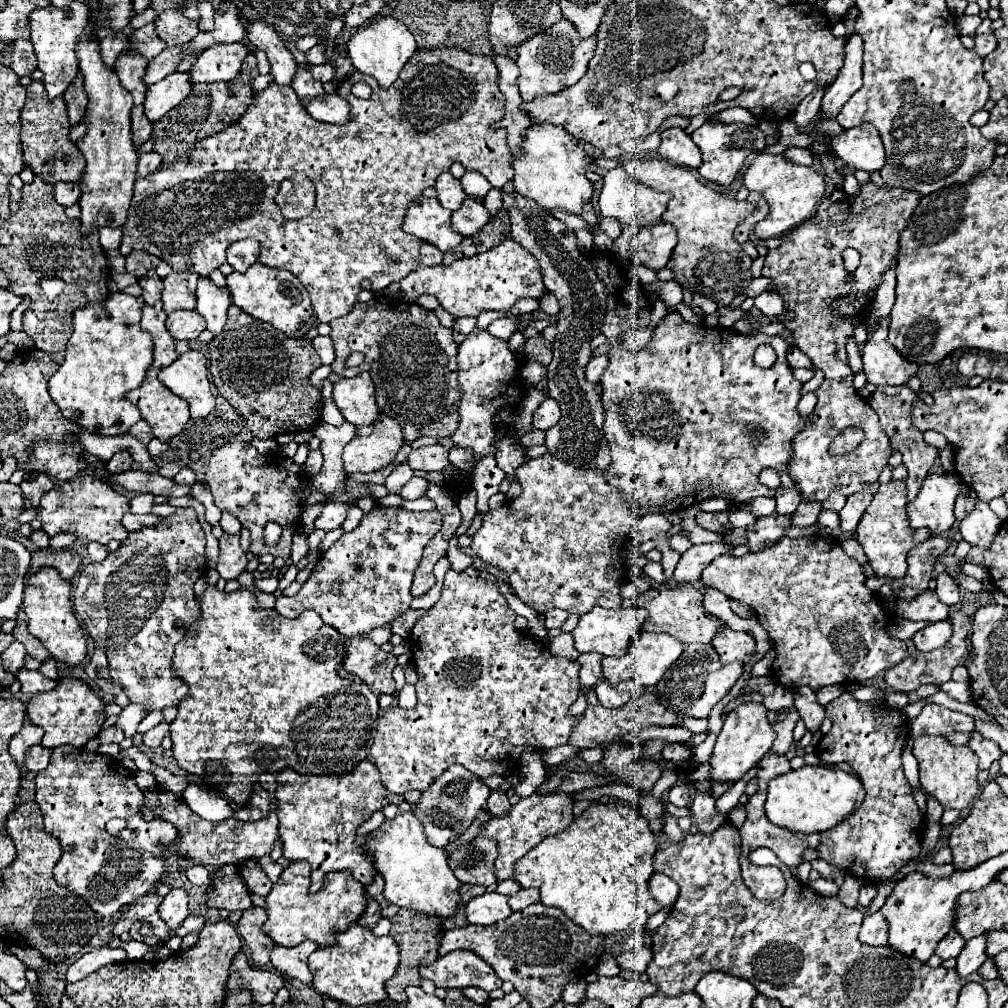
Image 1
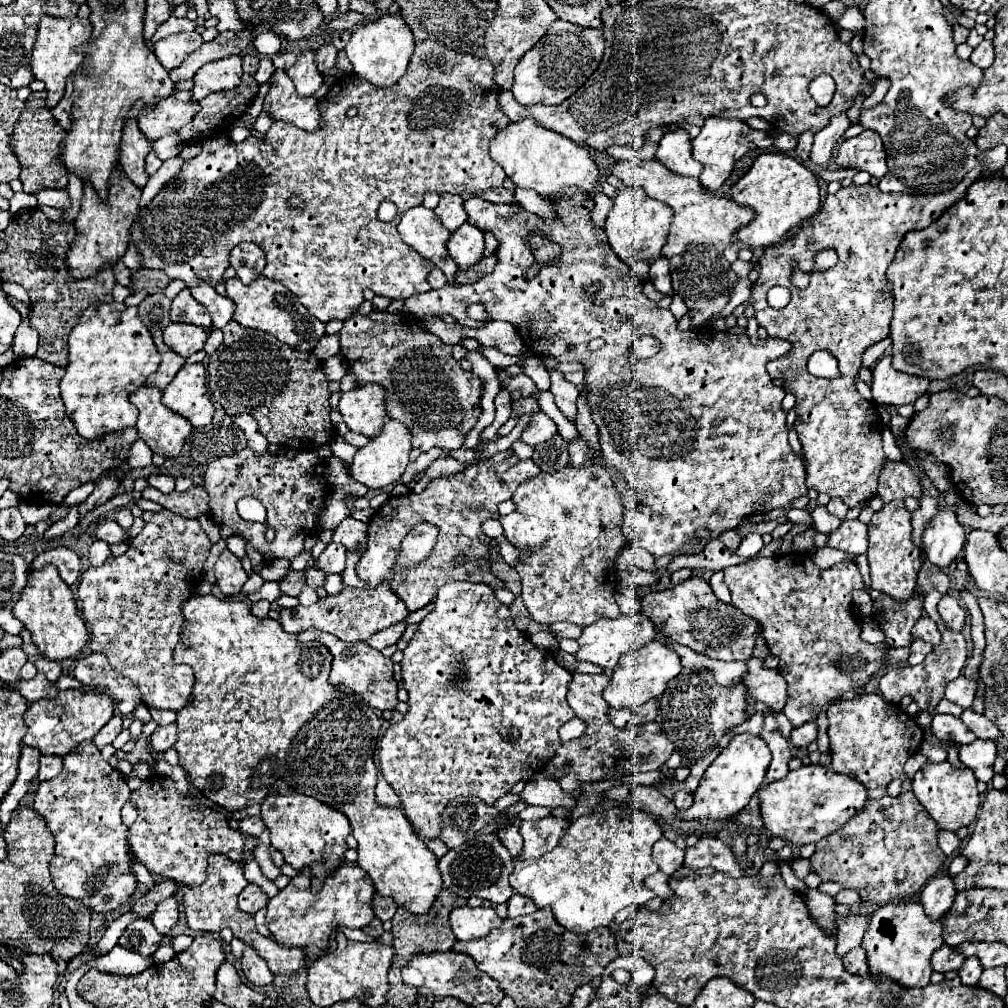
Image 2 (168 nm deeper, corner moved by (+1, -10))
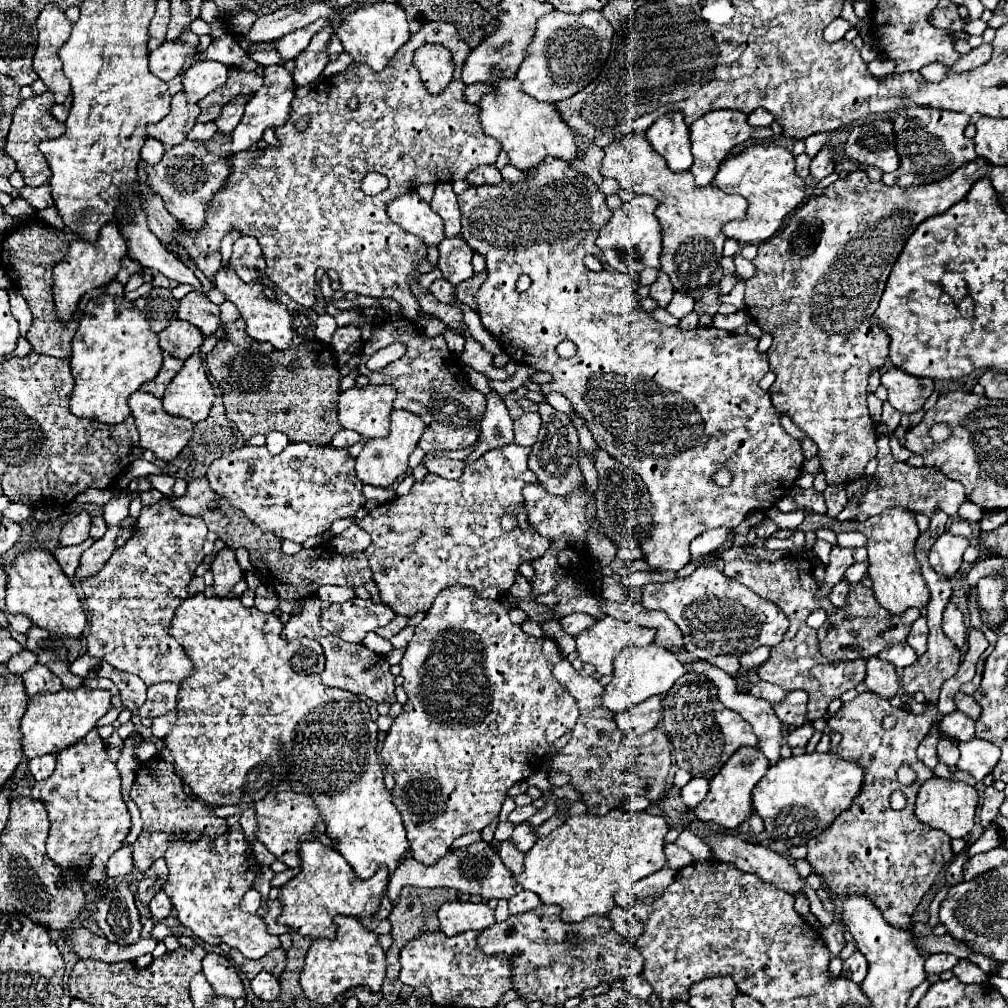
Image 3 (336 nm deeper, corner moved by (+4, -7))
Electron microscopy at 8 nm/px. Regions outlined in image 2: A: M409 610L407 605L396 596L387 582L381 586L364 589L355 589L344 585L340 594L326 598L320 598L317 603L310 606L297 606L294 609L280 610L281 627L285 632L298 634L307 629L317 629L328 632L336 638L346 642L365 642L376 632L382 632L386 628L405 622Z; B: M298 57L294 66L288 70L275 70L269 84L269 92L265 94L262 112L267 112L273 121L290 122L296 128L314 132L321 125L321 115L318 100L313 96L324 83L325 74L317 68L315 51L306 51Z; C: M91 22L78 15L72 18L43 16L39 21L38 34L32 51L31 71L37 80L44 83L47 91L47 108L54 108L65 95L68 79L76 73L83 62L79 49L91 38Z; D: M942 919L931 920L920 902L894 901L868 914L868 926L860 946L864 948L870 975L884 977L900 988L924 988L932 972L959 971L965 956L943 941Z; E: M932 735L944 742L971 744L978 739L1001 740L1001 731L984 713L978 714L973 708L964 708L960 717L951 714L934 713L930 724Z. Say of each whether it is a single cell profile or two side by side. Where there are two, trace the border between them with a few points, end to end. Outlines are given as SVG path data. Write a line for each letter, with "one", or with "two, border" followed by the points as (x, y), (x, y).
A: one
B: two, border (286, 70), (285, 73), (291, 80), (295, 90), (300, 95), (312, 97)
C: one
D: two, border (943, 942), (930, 957), (930, 966), (933, 971)
E: two, border (960, 717), (960, 720), (975, 734), (977, 739)

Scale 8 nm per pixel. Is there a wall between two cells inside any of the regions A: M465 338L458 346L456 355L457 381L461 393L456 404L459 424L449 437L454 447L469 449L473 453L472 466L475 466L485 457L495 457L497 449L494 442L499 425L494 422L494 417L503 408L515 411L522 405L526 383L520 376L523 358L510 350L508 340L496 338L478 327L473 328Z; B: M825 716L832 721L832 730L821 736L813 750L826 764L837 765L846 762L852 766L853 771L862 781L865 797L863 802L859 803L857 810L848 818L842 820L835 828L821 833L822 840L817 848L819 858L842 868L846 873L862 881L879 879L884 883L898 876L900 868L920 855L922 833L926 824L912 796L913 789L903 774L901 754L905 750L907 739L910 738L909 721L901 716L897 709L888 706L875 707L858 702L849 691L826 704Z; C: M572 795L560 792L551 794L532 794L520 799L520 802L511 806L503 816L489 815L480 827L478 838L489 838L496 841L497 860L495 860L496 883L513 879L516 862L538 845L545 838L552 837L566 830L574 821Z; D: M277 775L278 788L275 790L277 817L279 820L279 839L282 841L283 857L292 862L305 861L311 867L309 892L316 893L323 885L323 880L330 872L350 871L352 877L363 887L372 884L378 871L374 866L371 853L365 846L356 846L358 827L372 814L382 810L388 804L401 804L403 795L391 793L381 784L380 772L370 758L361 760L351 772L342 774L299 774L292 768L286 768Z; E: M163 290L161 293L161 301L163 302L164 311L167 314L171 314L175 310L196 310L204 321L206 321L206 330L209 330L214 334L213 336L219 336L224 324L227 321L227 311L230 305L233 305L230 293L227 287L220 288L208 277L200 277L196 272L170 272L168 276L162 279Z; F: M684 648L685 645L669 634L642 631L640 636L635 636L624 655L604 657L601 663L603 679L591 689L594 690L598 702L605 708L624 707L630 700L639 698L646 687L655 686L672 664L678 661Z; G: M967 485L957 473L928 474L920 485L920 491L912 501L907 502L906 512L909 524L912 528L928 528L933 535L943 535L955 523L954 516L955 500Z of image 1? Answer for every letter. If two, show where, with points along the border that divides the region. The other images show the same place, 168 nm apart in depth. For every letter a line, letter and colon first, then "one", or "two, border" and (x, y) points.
A: one
B: one
C: one
D: one
E: two, border (201, 277), (197, 281), (194, 292), (196, 298), (195, 308)
F: two, border (603, 679), (613, 683), (629, 679), (645, 688)
G: one

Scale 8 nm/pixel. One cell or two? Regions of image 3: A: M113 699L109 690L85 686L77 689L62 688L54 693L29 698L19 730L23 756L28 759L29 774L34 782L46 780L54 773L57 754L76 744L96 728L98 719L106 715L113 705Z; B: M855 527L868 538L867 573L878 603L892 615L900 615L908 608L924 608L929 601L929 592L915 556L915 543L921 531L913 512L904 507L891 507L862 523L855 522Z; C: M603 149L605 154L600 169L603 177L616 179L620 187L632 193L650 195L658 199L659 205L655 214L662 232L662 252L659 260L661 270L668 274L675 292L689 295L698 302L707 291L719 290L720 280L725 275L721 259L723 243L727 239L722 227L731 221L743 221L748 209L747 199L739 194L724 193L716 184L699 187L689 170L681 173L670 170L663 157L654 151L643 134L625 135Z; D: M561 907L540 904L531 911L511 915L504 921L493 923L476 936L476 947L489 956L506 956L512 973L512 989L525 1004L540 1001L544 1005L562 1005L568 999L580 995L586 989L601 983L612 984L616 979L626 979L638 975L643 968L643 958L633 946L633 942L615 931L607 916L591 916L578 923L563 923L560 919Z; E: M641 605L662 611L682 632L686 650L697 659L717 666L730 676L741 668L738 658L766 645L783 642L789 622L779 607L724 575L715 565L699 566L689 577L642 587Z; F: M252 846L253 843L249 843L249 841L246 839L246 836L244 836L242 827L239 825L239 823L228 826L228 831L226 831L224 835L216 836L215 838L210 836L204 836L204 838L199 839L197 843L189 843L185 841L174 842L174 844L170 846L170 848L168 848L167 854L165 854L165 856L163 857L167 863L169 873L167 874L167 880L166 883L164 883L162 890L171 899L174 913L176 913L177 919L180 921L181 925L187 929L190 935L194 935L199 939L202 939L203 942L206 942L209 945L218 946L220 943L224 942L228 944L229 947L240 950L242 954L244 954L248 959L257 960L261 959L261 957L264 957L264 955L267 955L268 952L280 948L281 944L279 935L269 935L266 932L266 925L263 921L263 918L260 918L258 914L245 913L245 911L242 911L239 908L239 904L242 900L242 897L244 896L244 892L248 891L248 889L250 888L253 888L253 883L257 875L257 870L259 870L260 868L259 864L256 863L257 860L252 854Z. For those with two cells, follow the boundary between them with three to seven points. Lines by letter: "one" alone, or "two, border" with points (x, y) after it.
A: two, border (56, 754), (50, 752), (28, 760)
B: one
C: one
D: one
E: one
F: one

